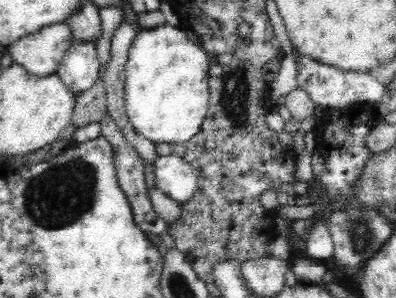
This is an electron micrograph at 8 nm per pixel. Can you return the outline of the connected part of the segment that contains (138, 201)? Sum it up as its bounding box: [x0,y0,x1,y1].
[99,111,168,237]

